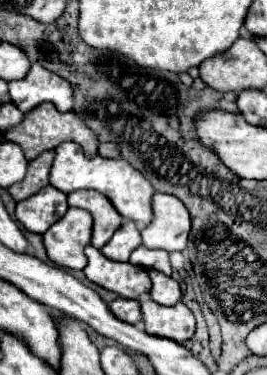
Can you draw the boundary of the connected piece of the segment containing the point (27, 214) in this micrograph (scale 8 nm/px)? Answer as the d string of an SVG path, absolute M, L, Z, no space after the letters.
M52 185L42 187L32 197L16 205L16 219L26 231L42 235L52 223L56 223L68 211L66 195Z

